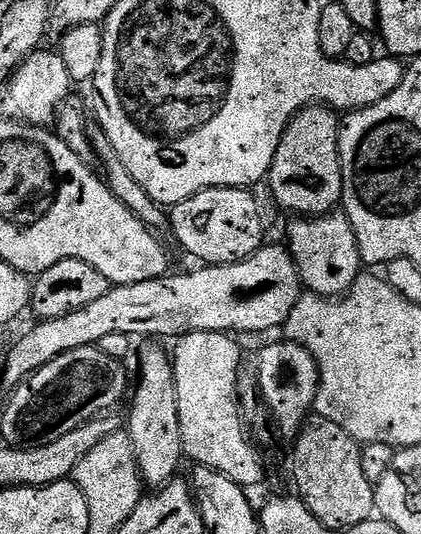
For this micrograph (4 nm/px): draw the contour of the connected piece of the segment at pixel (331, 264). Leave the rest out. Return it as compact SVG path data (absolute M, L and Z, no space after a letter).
M332 212L318 216L299 216L292 222L295 223L287 230L285 245L299 270L300 283L320 298L335 300L346 294L347 289L359 279L365 266L363 257L359 254L353 224L347 215Z

